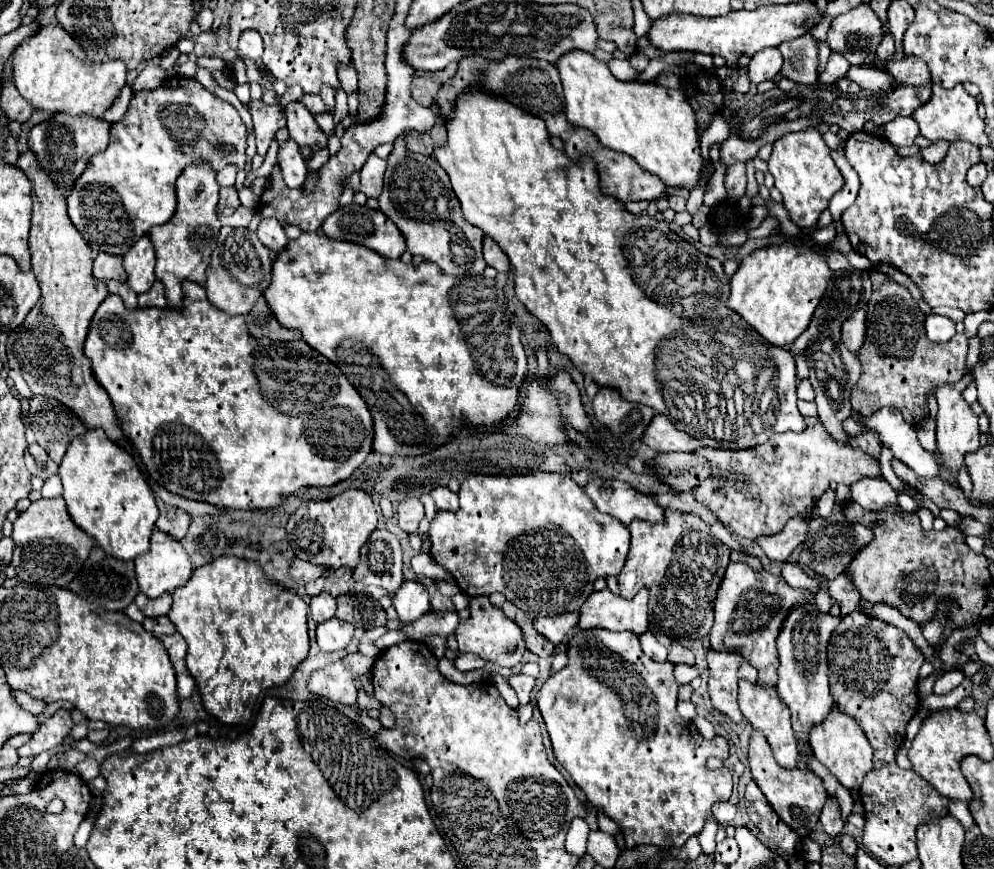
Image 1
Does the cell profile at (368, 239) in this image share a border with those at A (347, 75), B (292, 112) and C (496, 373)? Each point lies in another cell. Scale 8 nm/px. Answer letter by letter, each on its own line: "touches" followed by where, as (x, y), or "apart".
A: apart
B: apart
C: touches (358, 244)

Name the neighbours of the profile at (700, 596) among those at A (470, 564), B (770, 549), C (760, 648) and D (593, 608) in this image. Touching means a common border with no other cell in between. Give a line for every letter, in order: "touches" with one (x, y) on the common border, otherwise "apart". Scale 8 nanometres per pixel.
A: touches (628, 550)
B: apart
C: touches (715, 599)
D: touches (648, 602)

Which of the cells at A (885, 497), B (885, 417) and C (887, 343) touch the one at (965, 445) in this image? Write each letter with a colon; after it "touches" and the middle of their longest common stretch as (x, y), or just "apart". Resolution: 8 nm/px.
A: apart
B: touches (939, 458)
C: touches (950, 381)

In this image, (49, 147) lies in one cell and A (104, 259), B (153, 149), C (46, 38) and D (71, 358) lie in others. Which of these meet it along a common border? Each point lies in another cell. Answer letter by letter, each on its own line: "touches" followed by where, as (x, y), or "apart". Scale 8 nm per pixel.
A: apart
B: touches (90, 159)
C: touches (78, 114)
D: touches (47, 171)

